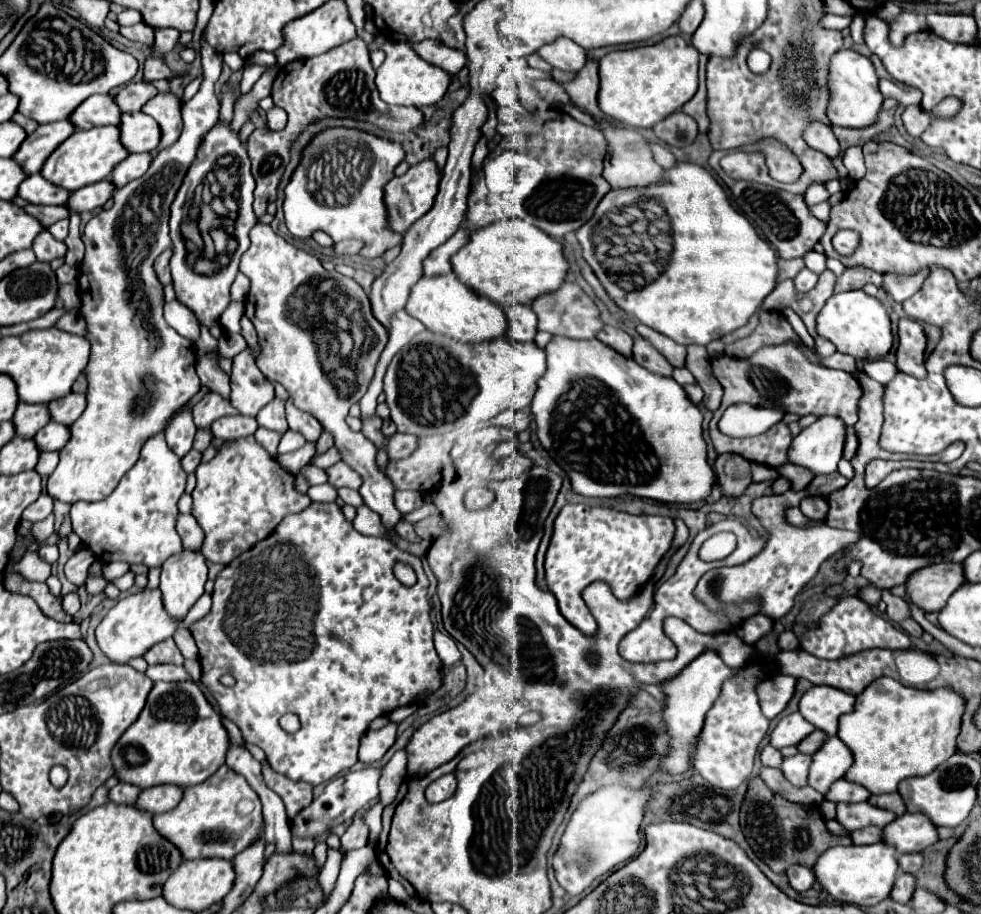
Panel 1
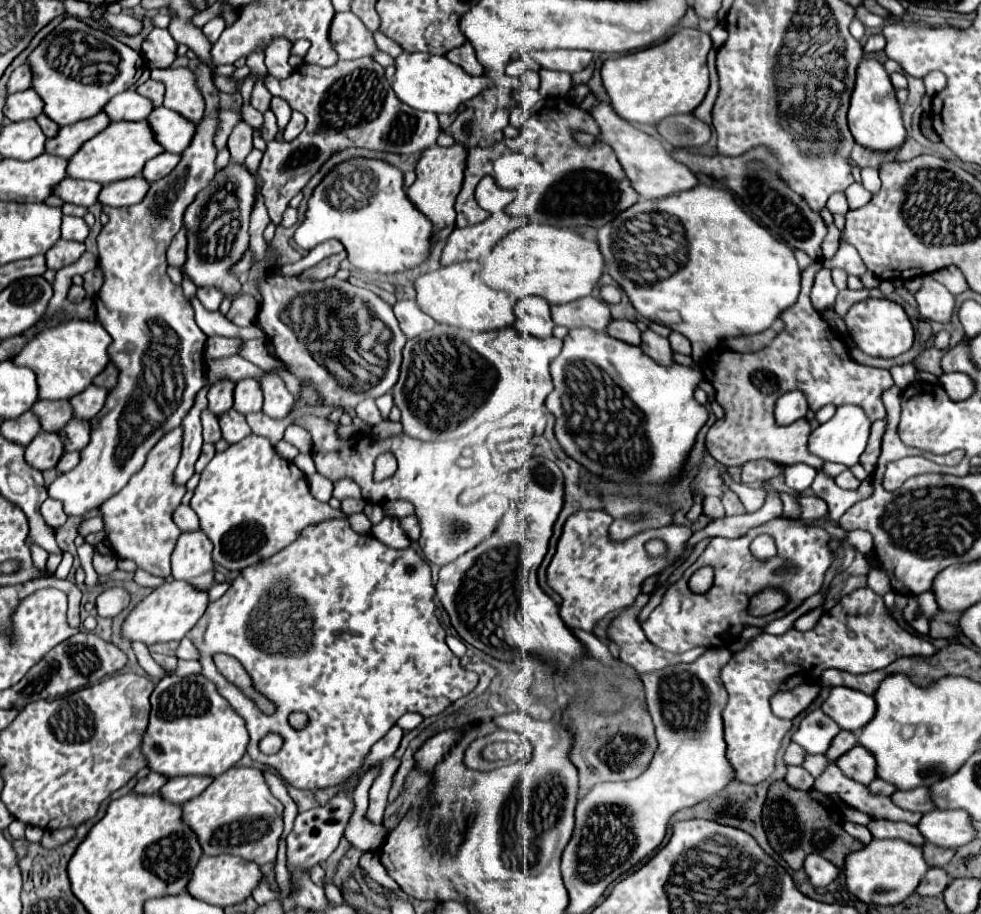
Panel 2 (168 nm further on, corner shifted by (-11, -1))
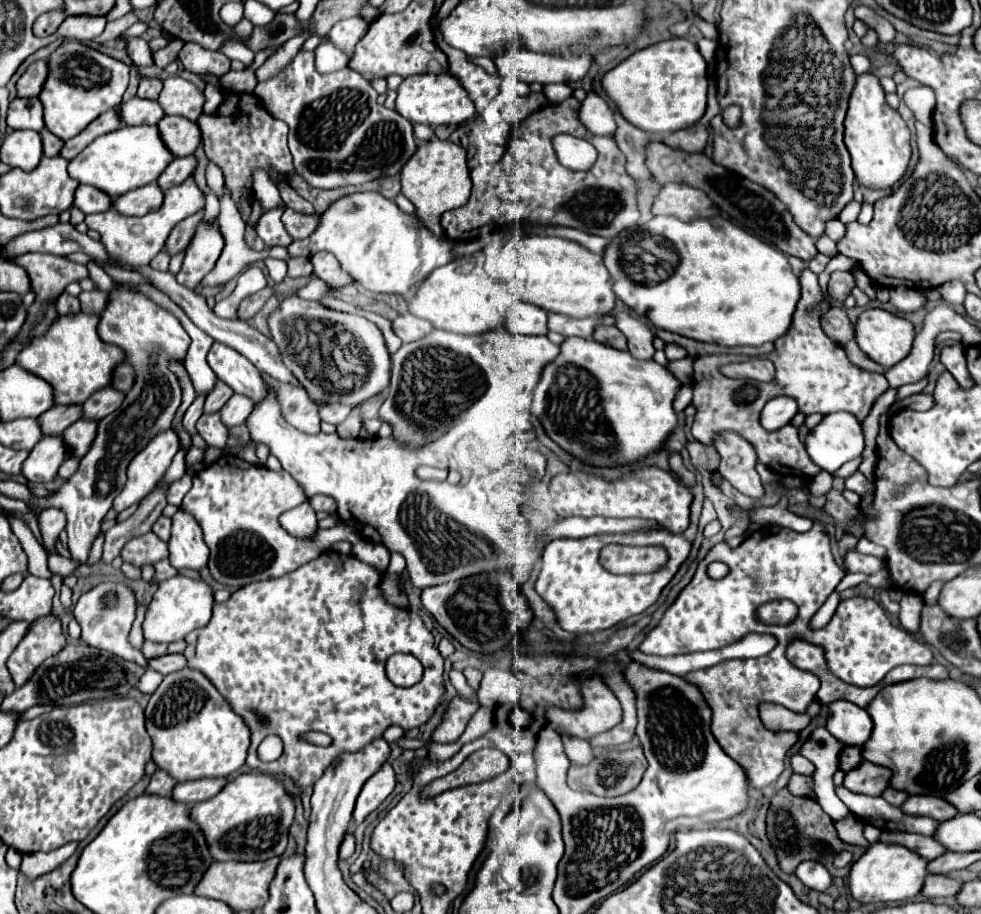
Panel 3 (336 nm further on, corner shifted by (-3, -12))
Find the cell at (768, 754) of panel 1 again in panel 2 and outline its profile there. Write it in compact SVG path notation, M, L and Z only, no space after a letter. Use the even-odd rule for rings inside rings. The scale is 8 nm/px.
M791 742L789 748L787 748L787 752L785 752L785 762L787 764L803 764L805 756L807 756L807 752L799 744Z

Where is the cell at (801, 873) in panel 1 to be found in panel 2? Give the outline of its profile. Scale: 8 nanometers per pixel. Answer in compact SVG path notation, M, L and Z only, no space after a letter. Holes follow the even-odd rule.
M819 854L807 856L803 870L807 872L807 876L809 876L809 880L815 888L825 888L839 874L839 868L835 864L831 864L829 860L825 860L823 856L819 856Z

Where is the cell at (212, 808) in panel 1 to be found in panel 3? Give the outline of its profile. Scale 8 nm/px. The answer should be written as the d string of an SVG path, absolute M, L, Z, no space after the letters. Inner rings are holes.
M243 773L215 797L191 805L189 817L203 831L215 861L265 861L285 851L293 811L295 805L279 781L263 773Z

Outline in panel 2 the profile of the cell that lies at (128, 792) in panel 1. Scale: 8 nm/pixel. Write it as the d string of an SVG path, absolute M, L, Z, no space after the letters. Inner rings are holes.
M151 772L149 776L141 778L135 786L135 792L137 794L155 794L161 790L161 786L167 782L167 776L163 774L157 774L157 772Z

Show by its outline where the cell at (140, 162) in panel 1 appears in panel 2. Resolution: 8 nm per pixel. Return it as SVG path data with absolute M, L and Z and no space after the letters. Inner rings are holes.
M163 152L161 156L151 158L145 168L143 168L143 178L149 182L155 182L163 176L167 176L167 172L171 172L175 168L175 164L179 164L179 154L171 154L171 152Z

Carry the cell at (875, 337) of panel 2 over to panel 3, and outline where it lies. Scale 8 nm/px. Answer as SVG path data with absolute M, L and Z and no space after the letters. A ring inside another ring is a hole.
M885 309L863 311L855 325L855 341L859 349L871 361L887 369L909 355L913 337L913 323Z

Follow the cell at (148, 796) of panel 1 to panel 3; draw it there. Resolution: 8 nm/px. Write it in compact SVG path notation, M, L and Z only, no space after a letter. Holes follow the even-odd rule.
M197 779L197 781L177 783L171 791L171 799L185 803L185 805L207 801L213 795L217 795L225 783L227 783L227 779L201 779L201 781Z

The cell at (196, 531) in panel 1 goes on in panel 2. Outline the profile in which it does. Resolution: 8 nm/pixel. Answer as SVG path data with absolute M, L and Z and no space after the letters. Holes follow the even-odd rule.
M179 506L175 508L173 512L173 522L183 530L183 532L191 532L191 530L197 530L199 528L199 518L197 514L191 510L191 506Z

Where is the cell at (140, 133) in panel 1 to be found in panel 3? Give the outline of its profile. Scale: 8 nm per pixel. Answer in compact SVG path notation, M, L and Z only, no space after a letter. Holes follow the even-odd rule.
M165 115L165 117L157 123L157 129L159 129L161 141L165 143L165 147L167 147L175 157L193 155L193 151L197 149L199 141L201 141L199 125L183 119L183 117Z

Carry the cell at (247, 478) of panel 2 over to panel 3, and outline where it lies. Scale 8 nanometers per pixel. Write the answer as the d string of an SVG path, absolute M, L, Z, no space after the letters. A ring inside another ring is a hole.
M223 453L213 465L195 473L193 487L181 507L201 525L205 543L211 549L209 571L213 579L239 589L253 581L285 575L319 557L321 551L327 551L336 542L357 543L361 539L353 527L343 523L331 529L317 529L315 535L307 539L297 539L287 533L279 517L306 500L303 489L287 471L255 467L237 455Z

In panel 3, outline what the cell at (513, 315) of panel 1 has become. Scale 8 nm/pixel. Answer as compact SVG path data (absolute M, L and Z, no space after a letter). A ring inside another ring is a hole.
M515 303L507 311L505 327L513 335L547 335L547 311L529 303Z

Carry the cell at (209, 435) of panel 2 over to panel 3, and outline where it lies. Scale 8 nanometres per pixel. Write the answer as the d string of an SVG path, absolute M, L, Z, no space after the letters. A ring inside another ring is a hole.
M197 397L183 415L183 429L189 435L197 435L197 419L203 415L203 401L205 397Z

